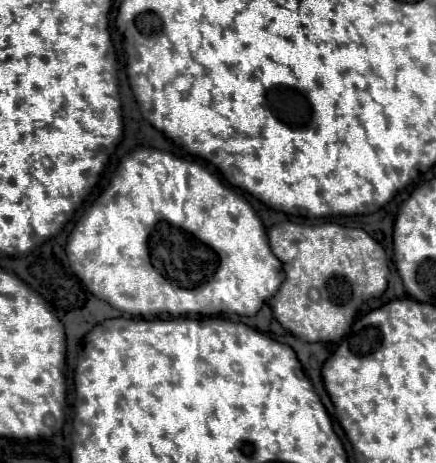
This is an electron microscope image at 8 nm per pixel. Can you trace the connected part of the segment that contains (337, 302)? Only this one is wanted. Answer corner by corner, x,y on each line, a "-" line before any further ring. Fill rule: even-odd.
278,223
268,229
274,255
284,263
286,281
272,297
276,321
306,343
340,343
368,299
378,299
388,287
386,253
366,231
338,223
298,225

